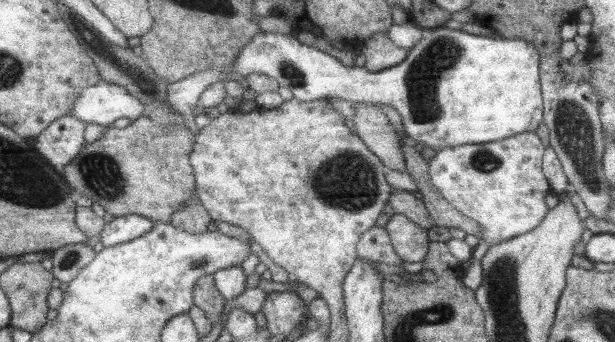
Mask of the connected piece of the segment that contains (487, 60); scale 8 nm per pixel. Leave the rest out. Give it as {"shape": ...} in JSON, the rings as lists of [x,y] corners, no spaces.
{"shape":[[[443,25],[426,29],[423,39],[408,52],[403,63],[373,72],[365,67],[347,67],[339,59],[301,43],[295,35],[262,31],[239,52],[231,71],[244,77],[252,73],[268,75],[280,86],[291,89],[295,99],[304,102],[336,97],[354,104],[391,105],[401,115],[407,136],[415,143],[423,143],[438,151],[445,146],[489,143],[526,131],[536,131],[544,121],[544,99],[539,71],[540,54],[533,46],[526,39],[474,35]]]}

